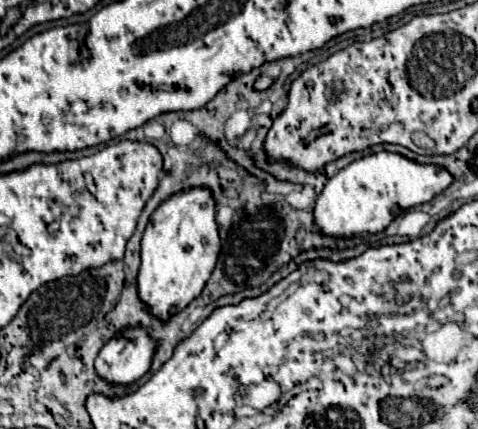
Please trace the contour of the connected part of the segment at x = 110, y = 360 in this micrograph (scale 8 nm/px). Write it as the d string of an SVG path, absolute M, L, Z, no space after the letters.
M126 329L96 357L96 373L110 385L132 385L148 369L156 343L144 329Z

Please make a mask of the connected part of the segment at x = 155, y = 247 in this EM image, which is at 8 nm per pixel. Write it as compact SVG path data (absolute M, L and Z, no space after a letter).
M194 187L166 199L150 217L150 223L142 235L138 299L162 323L186 309L202 293L206 281L210 279L220 251L214 215L216 211L210 191L204 187Z

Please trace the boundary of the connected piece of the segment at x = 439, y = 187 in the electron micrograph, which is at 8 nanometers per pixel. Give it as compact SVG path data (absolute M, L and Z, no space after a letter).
M386 151L366 155L338 171L324 185L314 207L316 227L320 227L322 235L338 239L350 239L362 233L380 233L396 219L396 215L434 199L452 181L452 175L436 165L418 165Z

